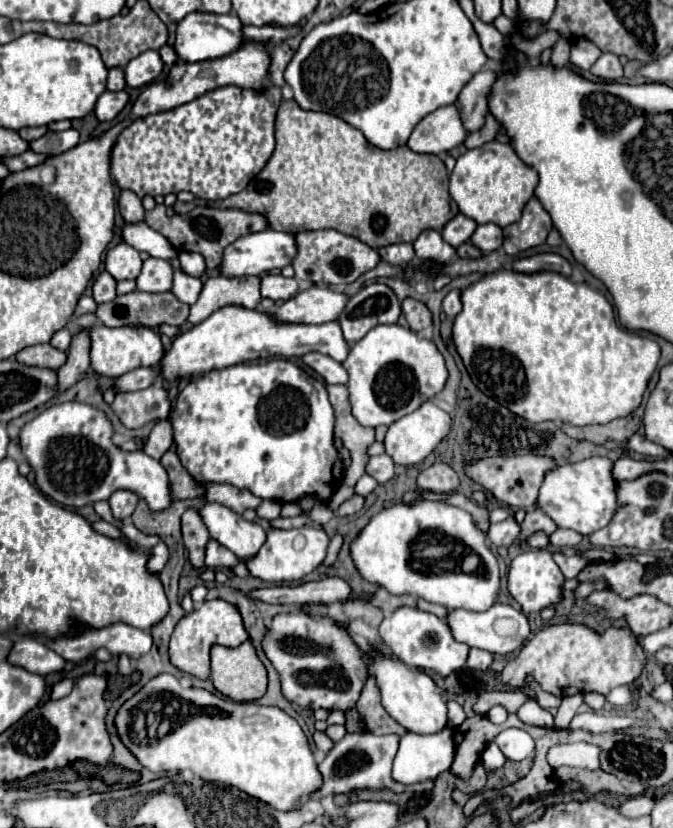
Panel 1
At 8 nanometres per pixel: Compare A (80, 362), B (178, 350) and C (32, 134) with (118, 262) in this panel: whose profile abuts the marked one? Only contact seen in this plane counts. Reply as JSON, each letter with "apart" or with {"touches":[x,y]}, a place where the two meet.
{"A":"apart","B":"apart","C":"apart"}

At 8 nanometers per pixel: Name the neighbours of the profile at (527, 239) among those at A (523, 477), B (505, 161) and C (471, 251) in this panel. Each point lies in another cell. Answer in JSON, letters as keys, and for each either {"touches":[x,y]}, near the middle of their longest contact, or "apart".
{"A":"apart","B":{"touches":[520,216]},"C":"apart"}

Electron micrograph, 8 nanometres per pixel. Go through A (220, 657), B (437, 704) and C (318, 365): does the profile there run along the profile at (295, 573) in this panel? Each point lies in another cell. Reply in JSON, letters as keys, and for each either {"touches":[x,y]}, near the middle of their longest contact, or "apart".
{"A":"apart","B":"apart","C":"apart"}

